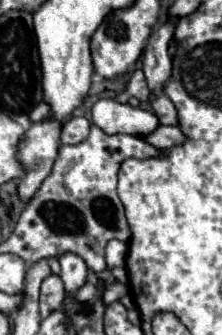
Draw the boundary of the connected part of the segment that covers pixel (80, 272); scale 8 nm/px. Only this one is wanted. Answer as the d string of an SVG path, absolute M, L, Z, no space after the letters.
M64 253L60 257L60 267L62 267L60 277L64 281L66 293L74 293L76 289L80 289L80 285L84 285L88 267L82 257L78 257L76 253Z

